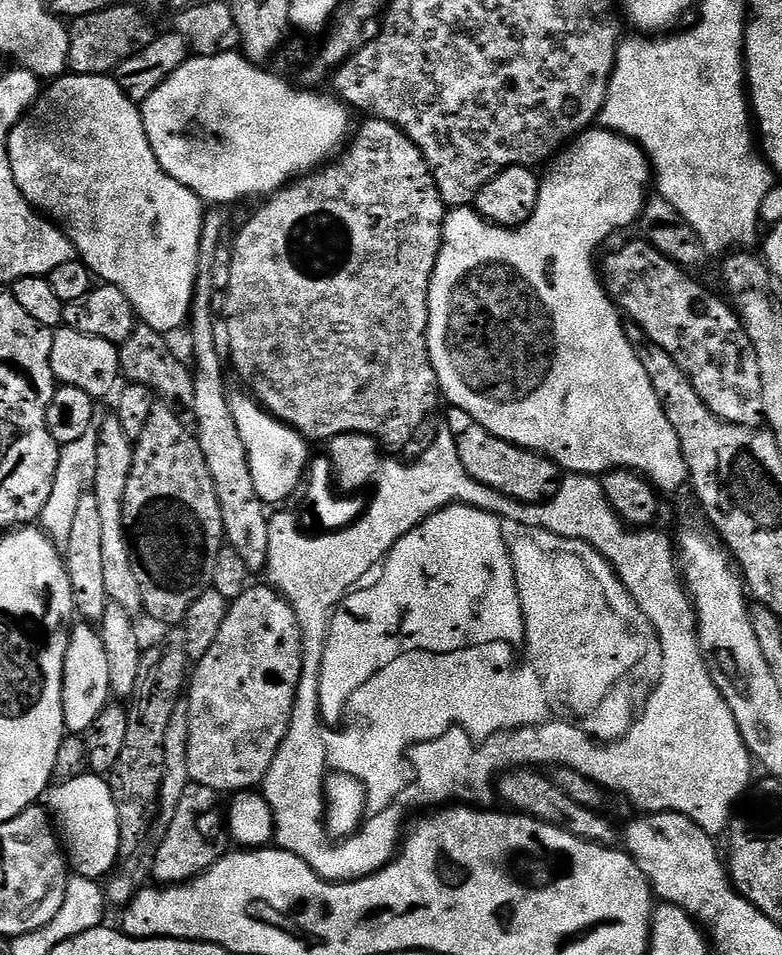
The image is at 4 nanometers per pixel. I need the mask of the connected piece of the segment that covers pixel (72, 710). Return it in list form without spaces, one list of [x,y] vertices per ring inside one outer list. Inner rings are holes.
[[[80,622],[73,627],[66,646],[66,662],[62,678],[62,710],[64,727],[69,733],[83,734],[102,714],[110,702],[110,662],[106,659],[106,646],[102,646],[99,631],[91,623]]]

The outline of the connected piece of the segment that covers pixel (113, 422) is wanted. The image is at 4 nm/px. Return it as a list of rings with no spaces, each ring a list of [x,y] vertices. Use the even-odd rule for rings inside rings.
[[[108,414],[101,424],[99,421],[98,431],[97,473],[94,474],[90,491],[98,498],[98,511],[102,522],[102,563],[106,594],[111,603],[122,606],[122,610],[136,614],[143,609],[144,603],[142,590],[138,590],[138,578],[134,575],[132,547],[128,545],[128,532],[124,528],[126,482],[130,482],[134,446],[126,432],[122,430],[122,422],[118,422],[115,414]]]

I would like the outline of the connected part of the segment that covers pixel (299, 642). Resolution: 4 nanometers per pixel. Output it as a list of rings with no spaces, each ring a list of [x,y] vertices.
[[[253,583],[229,603],[218,639],[202,659],[195,661],[190,672],[186,703],[190,718],[188,769],[191,783],[210,786],[221,794],[239,794],[262,784],[288,733],[303,669],[304,635],[290,602],[267,583]]]

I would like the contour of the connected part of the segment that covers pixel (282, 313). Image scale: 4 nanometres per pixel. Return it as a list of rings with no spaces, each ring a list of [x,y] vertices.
[[[365,120],[368,121],[357,132],[355,129],[350,143],[335,159],[267,197],[261,203],[264,205],[245,222],[244,229],[232,244],[232,265],[228,268],[228,293],[224,296],[222,324],[228,327],[226,352],[230,357],[231,371],[233,368],[240,375],[252,399],[275,420],[287,424],[309,442],[327,442],[335,436],[357,432],[375,436],[385,449],[400,448],[411,442],[412,435],[423,426],[424,419],[435,410],[436,403],[442,400],[440,383],[428,353],[428,295],[444,241],[446,205],[438,194],[430,166],[418,145],[391,120]]]

